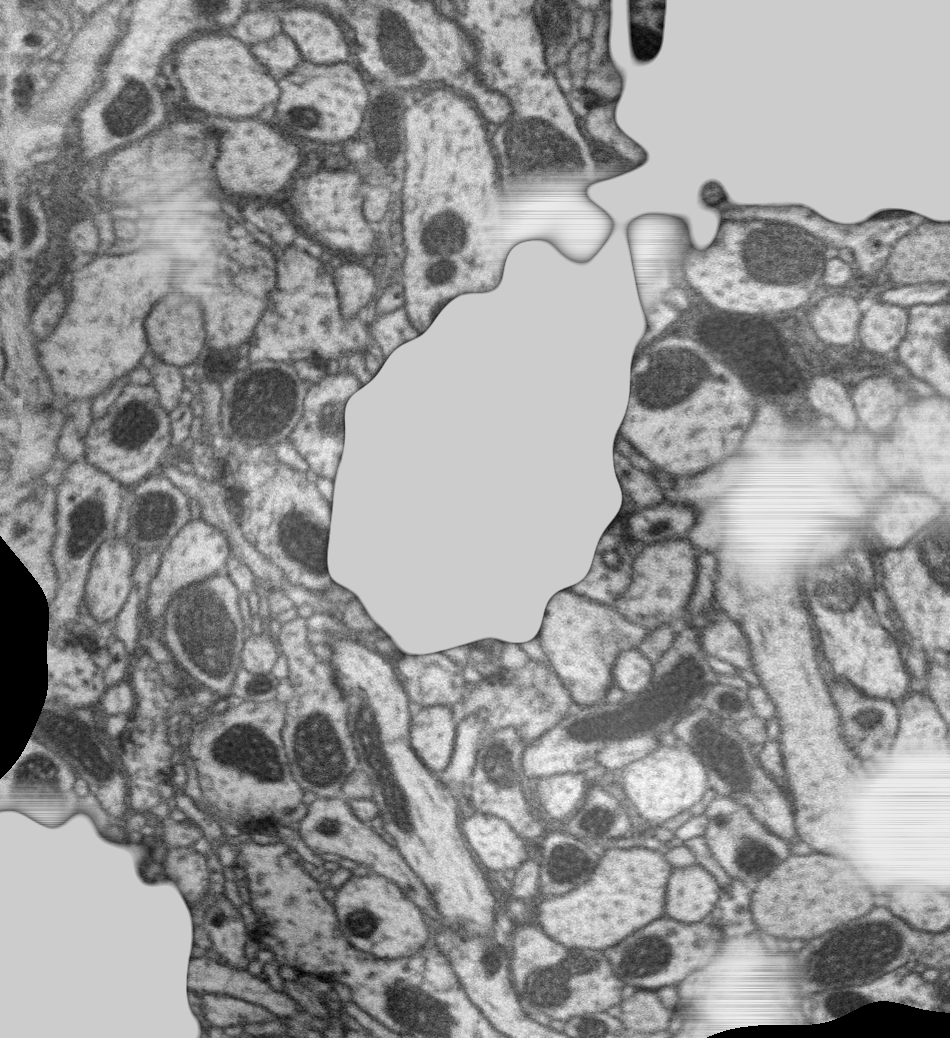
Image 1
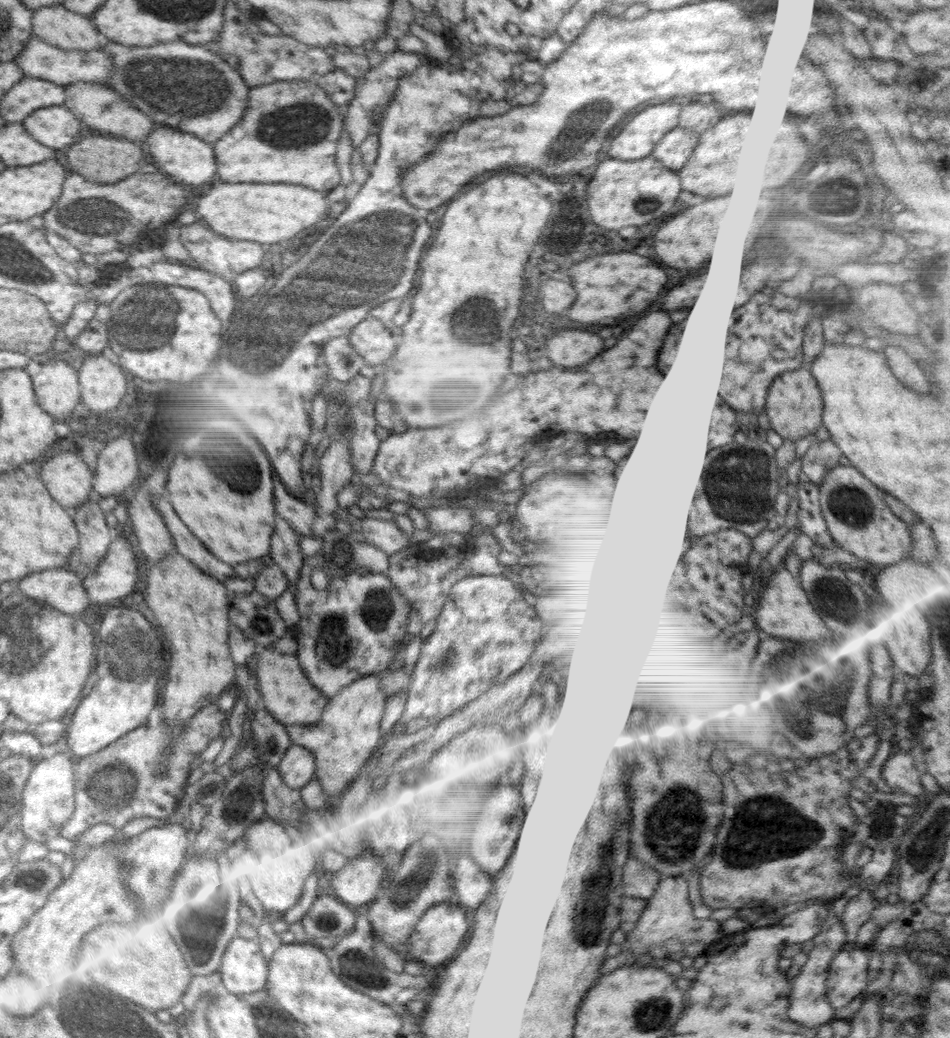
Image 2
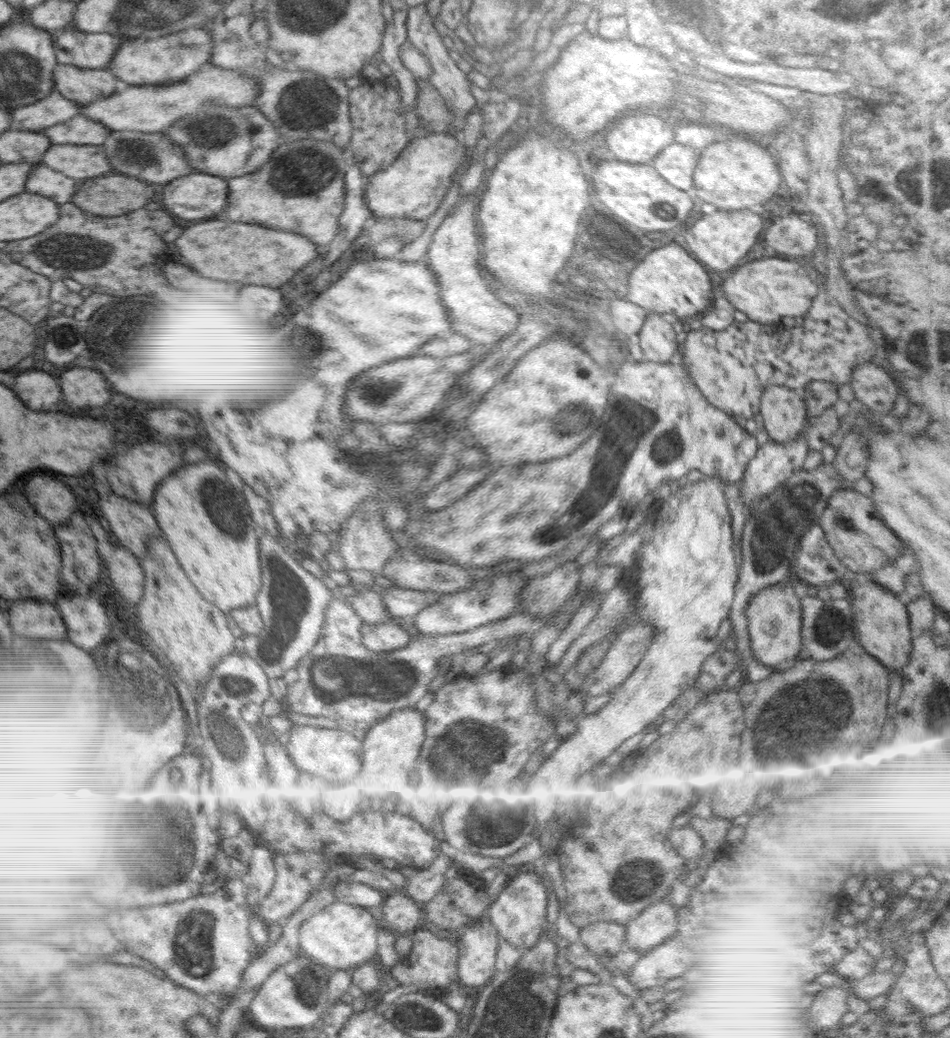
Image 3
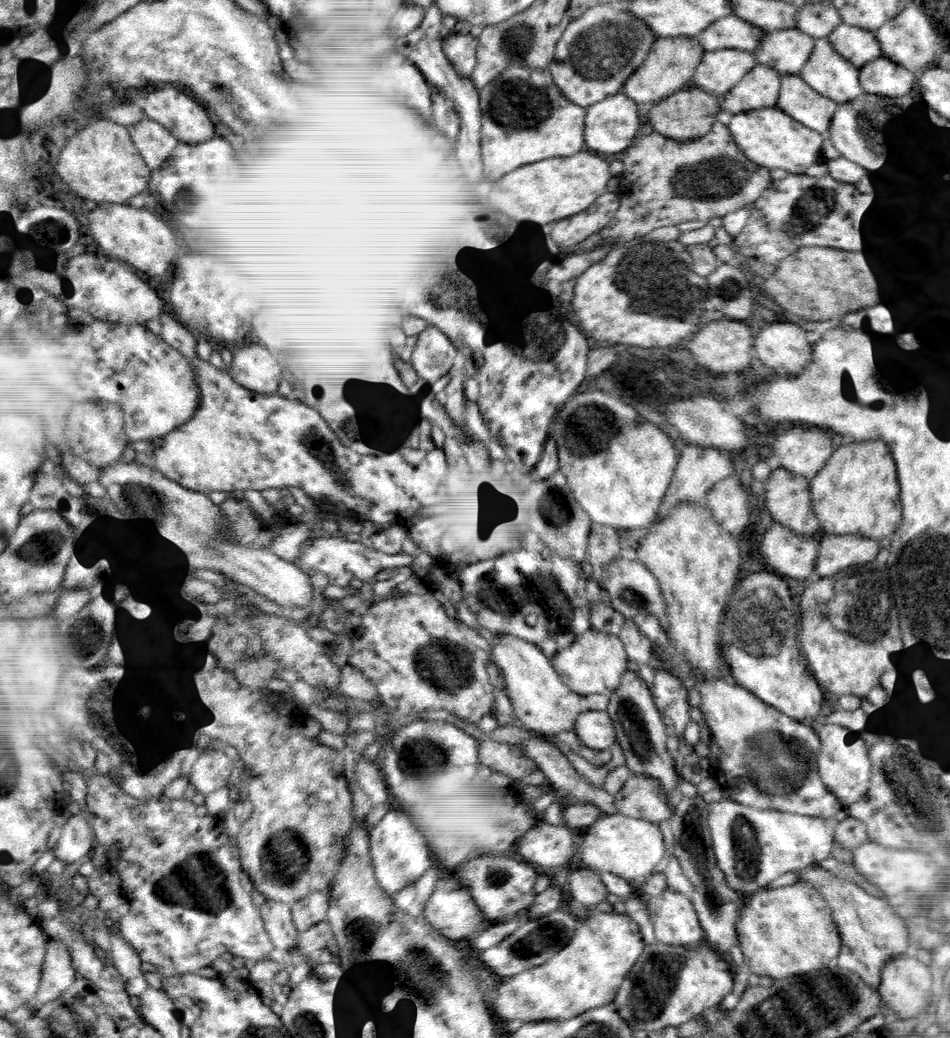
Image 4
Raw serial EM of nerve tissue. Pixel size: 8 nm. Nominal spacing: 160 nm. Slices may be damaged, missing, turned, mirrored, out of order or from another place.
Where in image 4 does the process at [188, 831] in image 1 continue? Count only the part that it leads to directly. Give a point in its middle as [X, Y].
[128, 962]

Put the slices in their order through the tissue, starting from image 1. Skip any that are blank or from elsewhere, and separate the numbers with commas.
1, 2, 4, 3

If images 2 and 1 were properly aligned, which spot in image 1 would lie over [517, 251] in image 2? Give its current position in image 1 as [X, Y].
[418, 158]

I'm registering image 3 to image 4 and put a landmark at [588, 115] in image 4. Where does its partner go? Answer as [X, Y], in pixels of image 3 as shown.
[217, 186]

